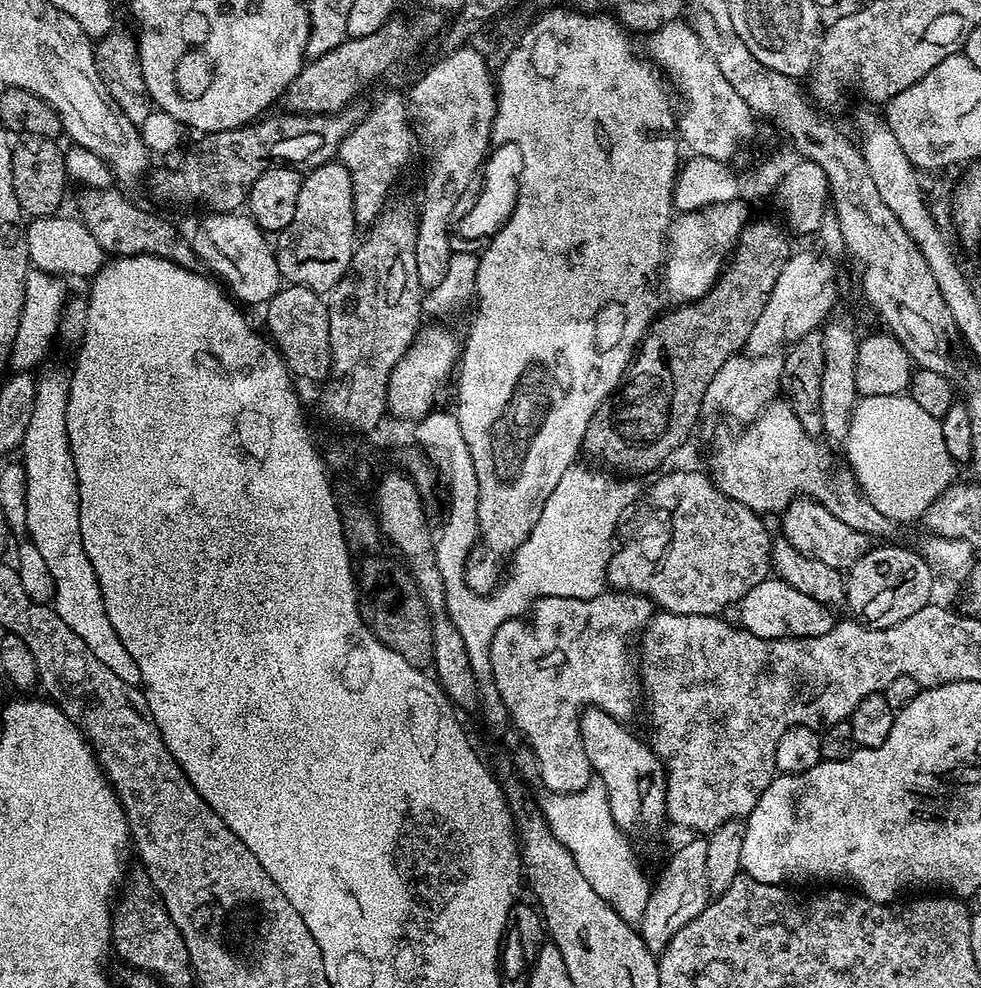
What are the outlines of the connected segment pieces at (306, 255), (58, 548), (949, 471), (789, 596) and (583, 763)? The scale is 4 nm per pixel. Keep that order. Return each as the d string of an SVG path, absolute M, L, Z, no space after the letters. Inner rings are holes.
M339 162L318 166L307 175L301 179L298 207L294 218L290 218L290 226L275 233L274 251L278 270L288 284L327 294L348 273L358 243L352 179L346 166Z
M40 376L36 382L34 410L22 445L22 465L26 476L26 526L29 538L37 546L53 579L56 613L86 642L86 650L105 666L110 666L118 678L140 684L138 666L118 638L102 602L98 578L86 558L80 537L80 495L76 485L76 471L72 465L72 451L66 434L66 402L68 376Z
M907 394L857 399L849 422L846 448L847 463L860 491L871 499L878 514L886 514L886 518L897 522L919 521L926 509L957 479L958 465L950 458L950 450L946 450L939 420L926 414L926 410L922 410L922 406L918 406L918 402Z
M769 578L750 586L750 590L746 590L746 594L740 599L738 611L740 611L739 627L744 628L750 634L758 634L758 638L767 640L818 638L818 634L830 634L830 630L838 622L837 617L832 617L833 609L829 605L814 602L814 598L802 594L802 590L794 590L794 586L790 586L779 578Z
M605 590L585 600L544 596L533 603L527 618L508 620L498 626L490 642L492 683L506 706L511 727L516 727L529 744L525 745L531 751L534 768L540 771L540 780L548 792L577 792L593 779L580 737L583 709L601 708L621 722L635 714L636 699L641 699L642 692L635 679L628 680L628 636L643 633L653 614L652 601L637 592Z

